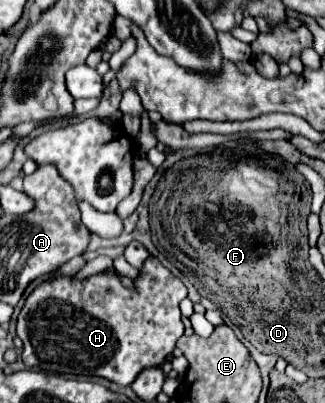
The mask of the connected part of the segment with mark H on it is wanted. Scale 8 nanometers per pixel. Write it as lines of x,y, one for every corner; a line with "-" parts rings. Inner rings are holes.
150,256
150,258
144,260
144,264
142,264
142,268
140,268
140,274
138,274
138,278
134,280
134,290
130,290
130,288
126,288
126,286
122,284
122,280
120,280
120,276
114,272
114,268
102,270
102,272
98,272
98,274
92,274
92,276
88,276
86,280
78,280
76,276
64,276
64,274
60,274
60,276
56,276
56,278
50,278
50,280
42,280
42,282
30,292
30,296
26,298
24,308
20,310
20,316
18,316
18,322
16,322
16,334
18,334
18,338
24,342
22,360
24,360
24,364
26,364
28,368
38,366
38,368
42,368
42,370
58,372
58,374
84,374
84,376
94,374
94,376
108,378
108,380
112,380
112,382
116,382
116,384
120,384
120,386
130,386
132,380
136,378
136,374
140,374
140,370
144,370
144,368
148,368
148,366
152,366
152,364
160,364
166,356
172,354
172,350
174,350
178,338
184,334
184,324
182,324
182,320
180,320
180,308
178,308
180,300
184,300
184,298
186,298
186,286
184,286
184,284
180,282
180,278
176,278
166,266
162,266
162,262
160,262
158,258
154,258
154,256

